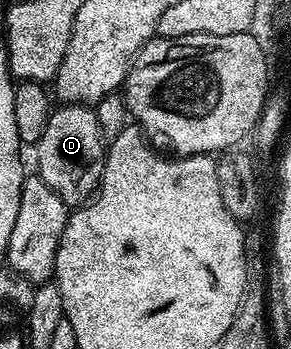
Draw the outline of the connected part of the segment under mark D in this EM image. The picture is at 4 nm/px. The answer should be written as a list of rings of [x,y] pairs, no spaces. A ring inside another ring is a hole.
[[[64,103],[53,108],[46,131],[42,131],[42,139],[36,142],[34,152],[35,172],[65,205],[79,207],[85,204],[100,187],[106,156],[106,141],[95,108],[88,103]]]

